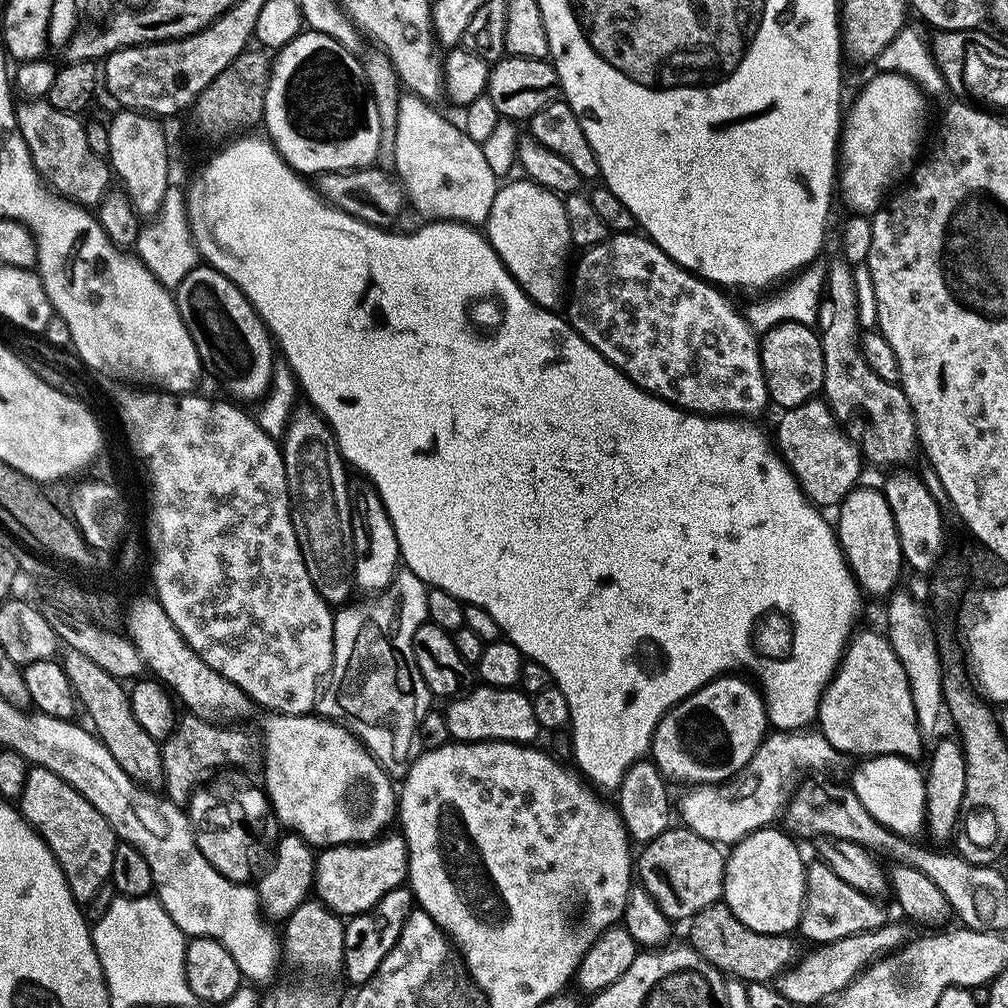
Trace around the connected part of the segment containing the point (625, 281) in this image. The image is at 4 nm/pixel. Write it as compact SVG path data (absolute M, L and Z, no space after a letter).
M637 234L637 236L616 236L613 235L606 242L598 246L587 249L583 253L580 265L575 265L574 280L576 276L576 297L572 300L572 309L566 312L572 329L583 338L587 344L594 346L602 358L606 358L619 372L630 377L632 383L638 385L641 390L650 396L655 396L661 400L667 400L683 408L684 411L698 416L711 416L713 418L723 417L729 414L731 417L756 418L759 412L764 412L770 408L770 397L768 394L768 383L764 378L764 367L760 358L760 341L757 329L749 324L748 317L743 311L739 312L725 293L717 285L709 284L707 280L700 279L694 272L687 272L679 264L675 264L670 257L665 254L657 244L652 243L647 236Z

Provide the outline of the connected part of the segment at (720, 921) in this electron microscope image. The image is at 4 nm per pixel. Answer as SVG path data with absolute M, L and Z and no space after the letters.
M723 902L710 906L702 910L702 914L692 917L690 927L692 927L691 948L718 971L731 974L749 986L772 984L798 960L796 944L792 941L791 935L758 934L747 928Z

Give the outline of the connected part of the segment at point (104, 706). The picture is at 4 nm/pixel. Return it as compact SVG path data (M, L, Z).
M69 651L67 655L68 657L63 657L62 663L64 665L64 673L68 675L68 680L72 684L72 691L76 693L77 701L82 705L83 711L85 708L92 715L92 720L96 723L97 728L95 728L95 731L100 739L103 740L104 745L110 750L110 754L114 754L118 766L122 766L122 770L126 770L126 774L130 774L130 778L138 784L145 786L163 785L165 781L161 745L158 743L157 737L151 736L138 722L138 718L132 710L130 696L126 688L124 692L125 685L108 674L106 670L100 669L90 658L74 651Z

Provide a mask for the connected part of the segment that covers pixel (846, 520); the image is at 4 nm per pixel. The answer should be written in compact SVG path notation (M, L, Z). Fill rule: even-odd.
M857 490L839 509L838 537L848 565L861 589L869 596L891 597L897 591L900 568L905 567L900 535L894 522L894 514L888 505L889 497L880 492Z

